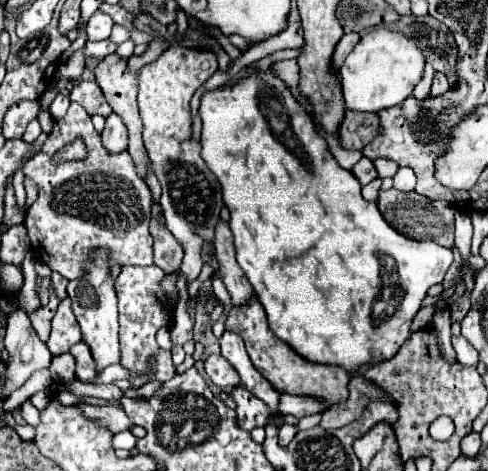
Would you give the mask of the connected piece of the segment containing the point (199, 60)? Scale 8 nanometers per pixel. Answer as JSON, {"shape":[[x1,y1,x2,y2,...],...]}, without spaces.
{"shape":[[180,43,170,45,154,63,144,65,138,73,138,105,140,105,140,115,144,121,144,147,148,151,148,157,152,161,154,167,154,175,158,177,160,185,162,185,162,197,160,197,160,205,164,209,164,219,168,229,172,231,172,235,184,245,184,259,182,265,176,273,170,273,164,277,164,283,160,287,164,287,166,295,172,295,172,305,178,305,180,301,180,291,176,287,176,281,180,275,186,277,186,287,200,275,202,269,202,257,200,257,200,249,204,241,212,241,214,239,214,227,220,219,220,209,224,207,222,201,222,191,220,191,220,183,214,177,214,173,206,167,202,155,200,155,200,143,192,139,192,119,190,119,190,99,196,93,196,89,200,85,204,85,212,73,218,69,218,61,216,55,210,49,194,49,194,47,186,47]]}

